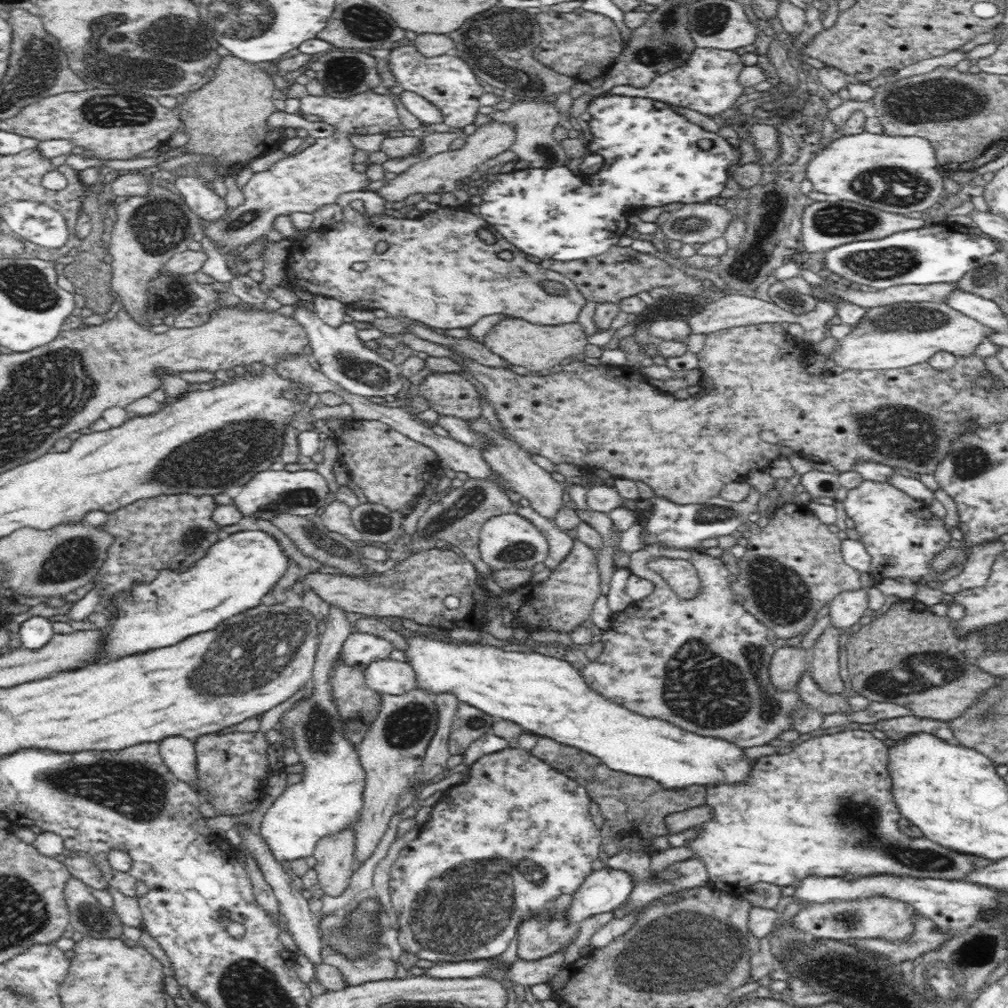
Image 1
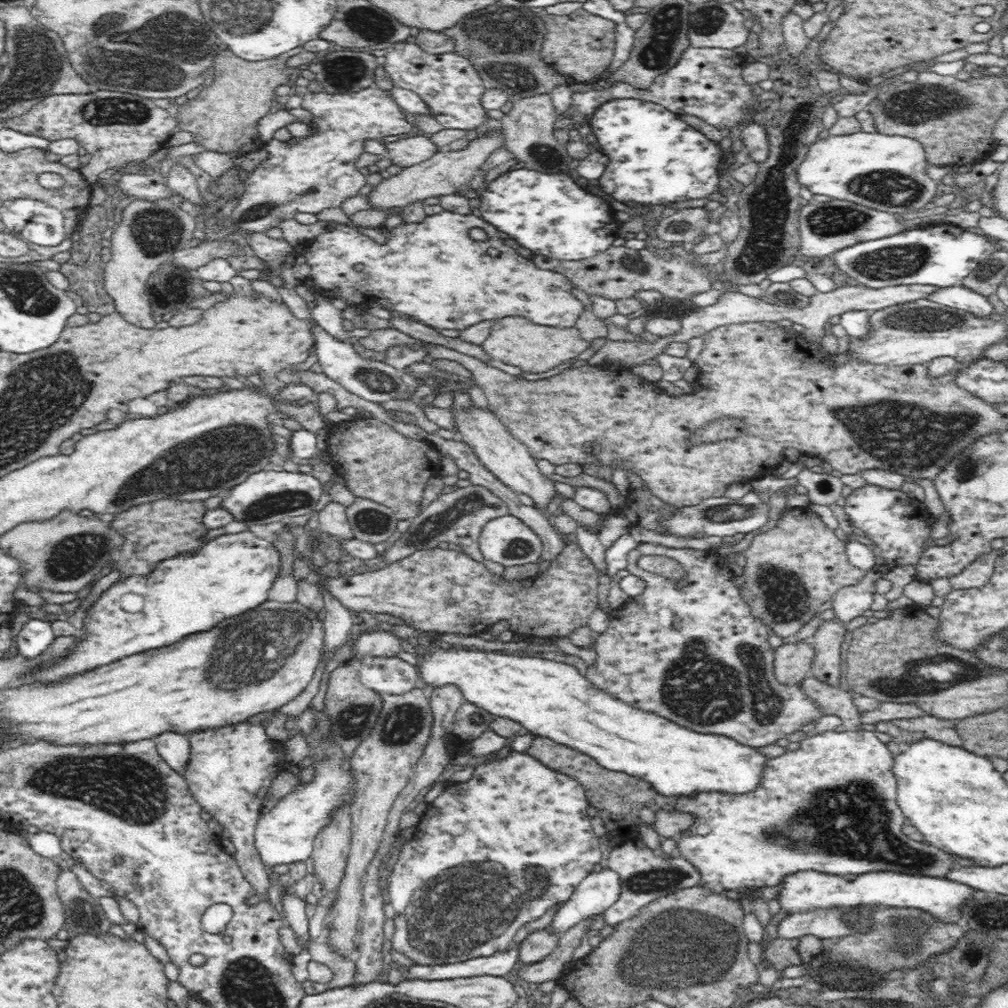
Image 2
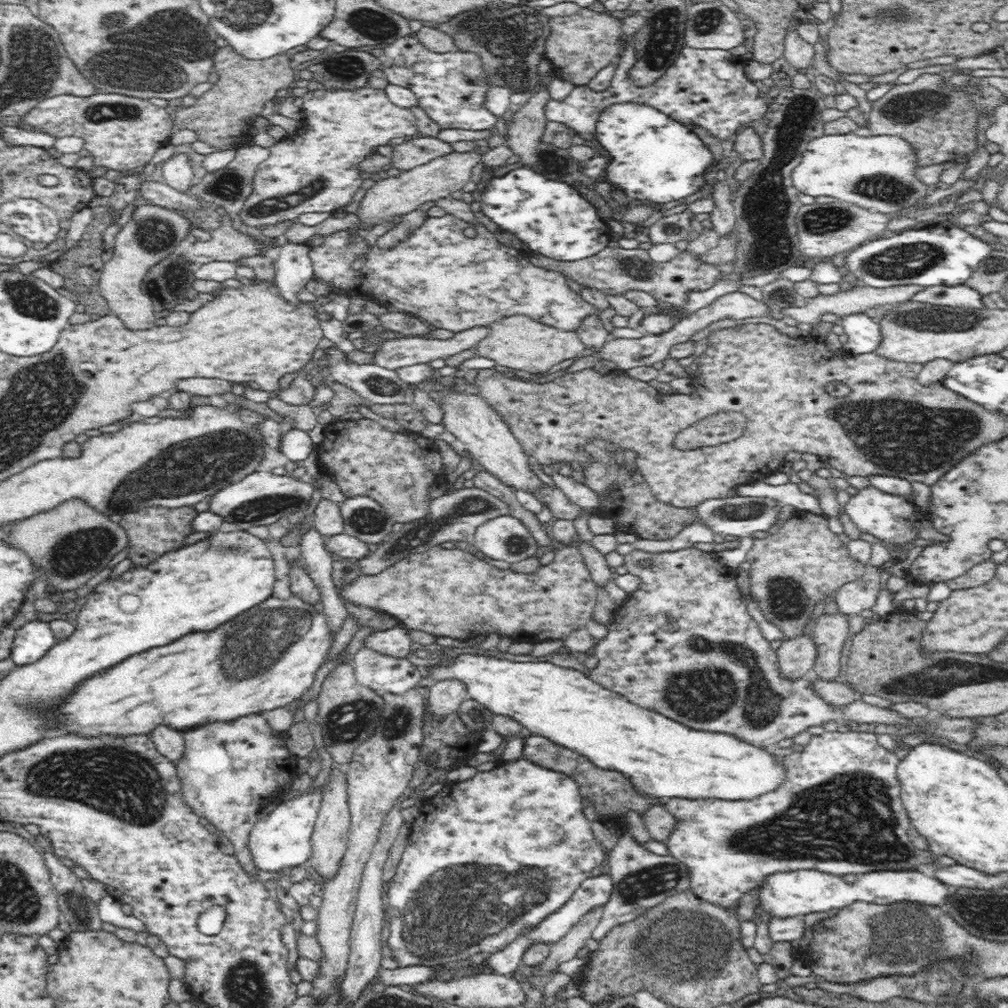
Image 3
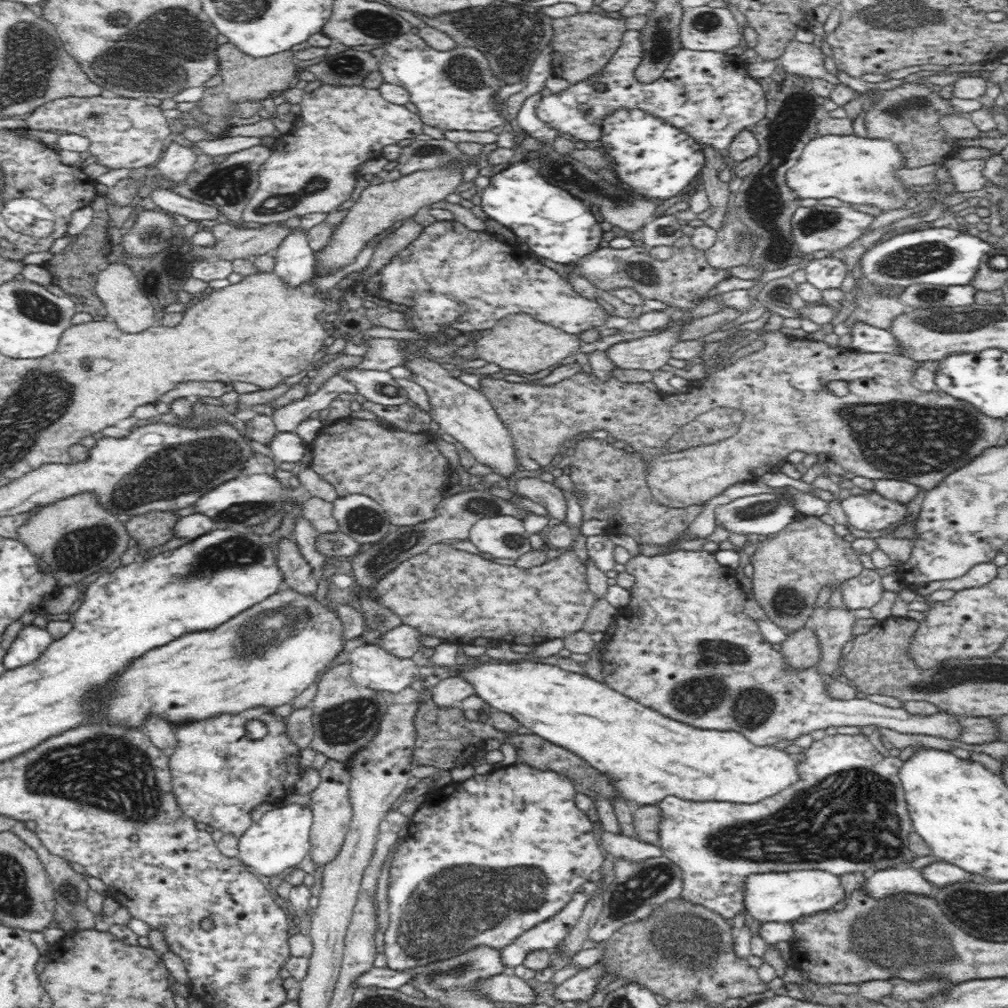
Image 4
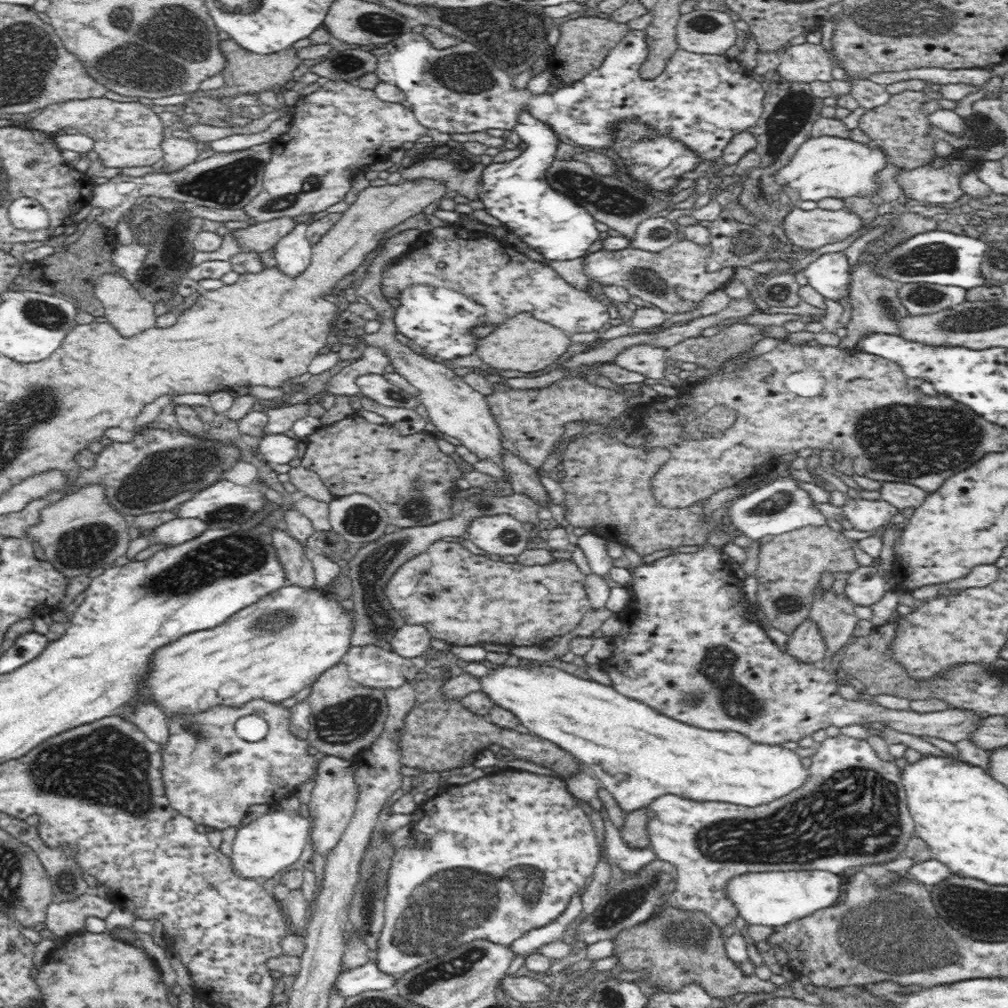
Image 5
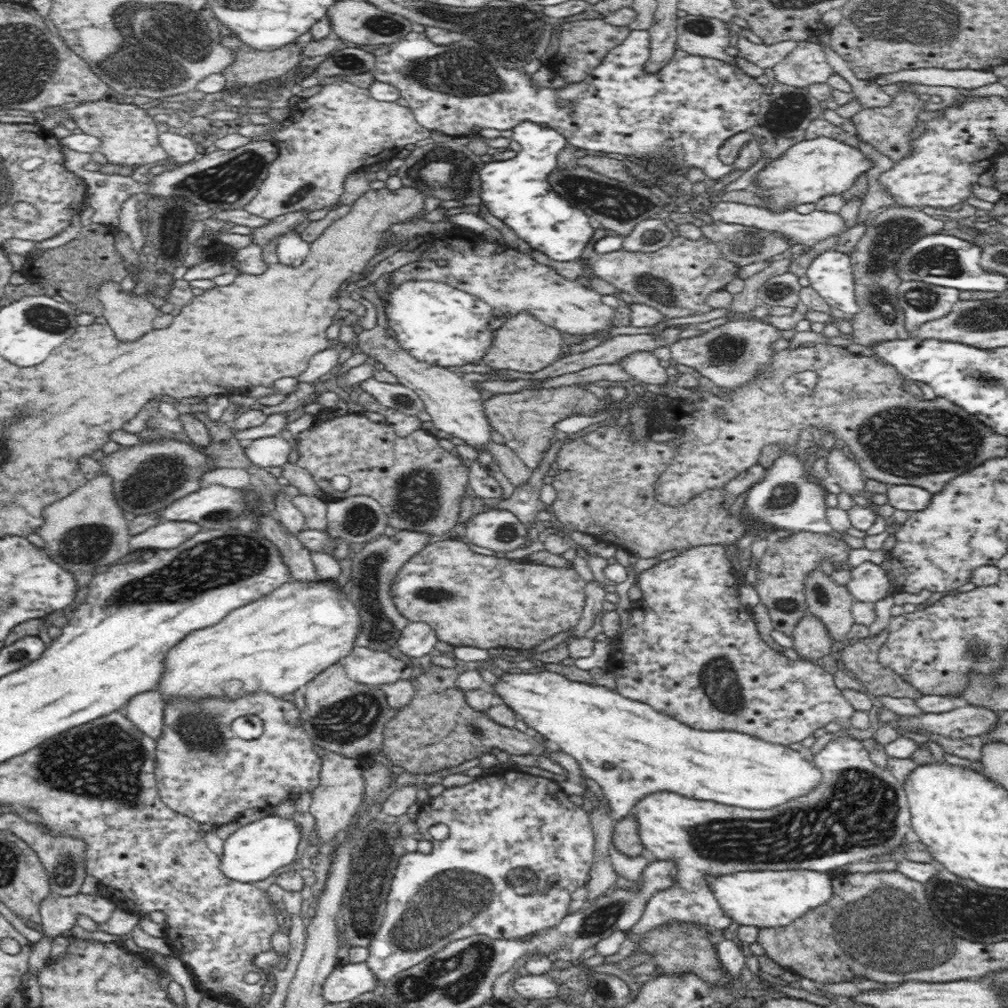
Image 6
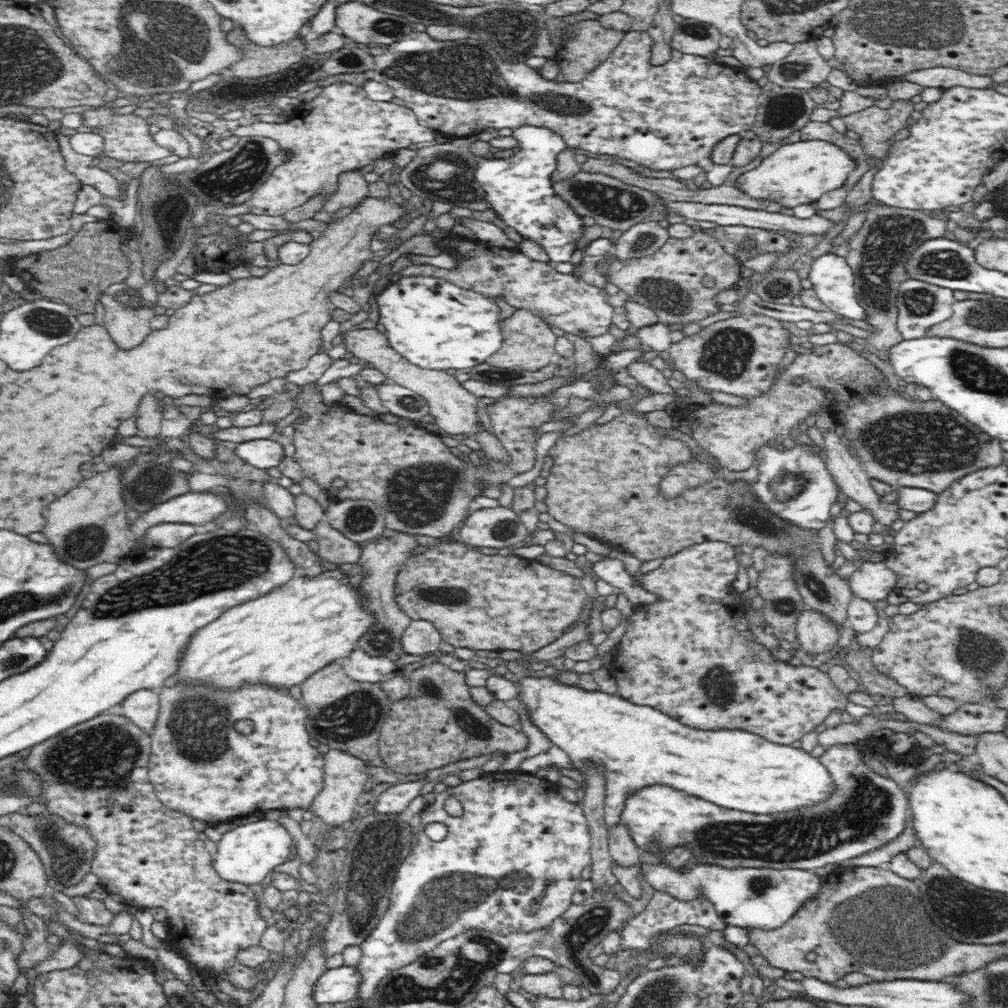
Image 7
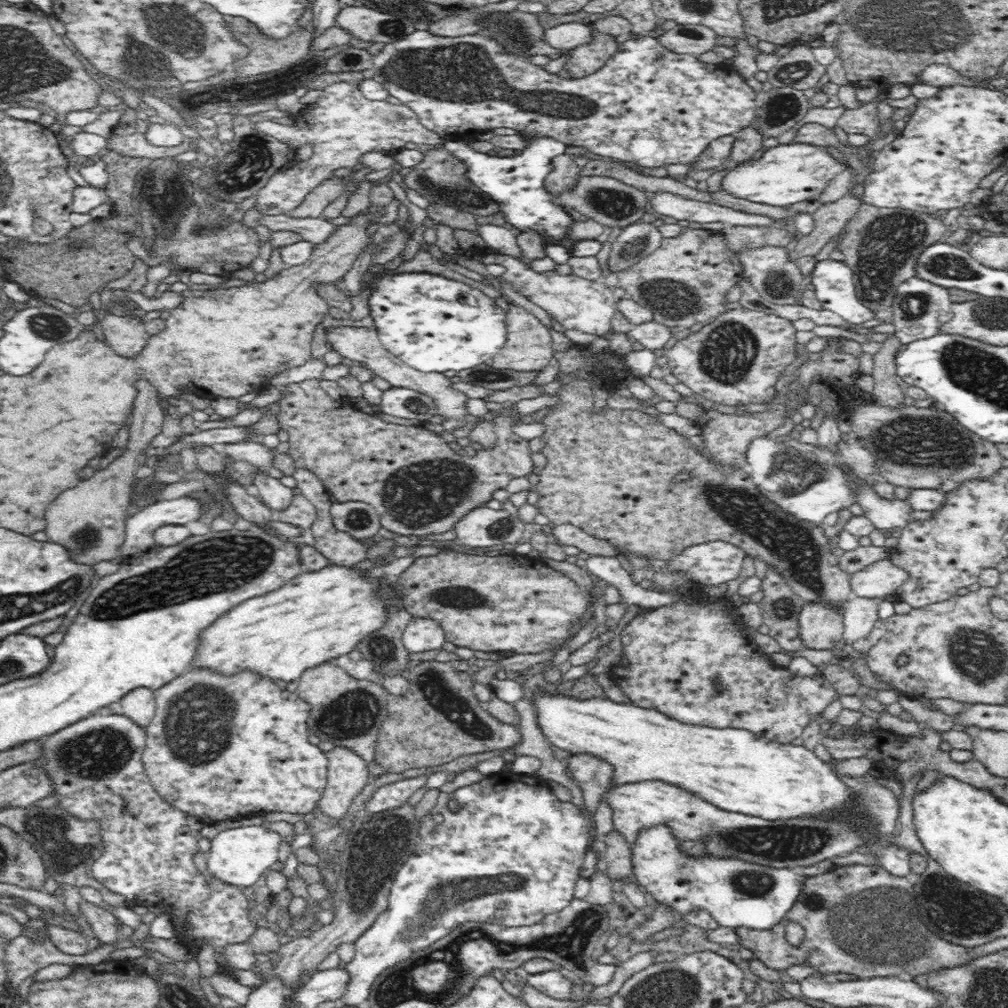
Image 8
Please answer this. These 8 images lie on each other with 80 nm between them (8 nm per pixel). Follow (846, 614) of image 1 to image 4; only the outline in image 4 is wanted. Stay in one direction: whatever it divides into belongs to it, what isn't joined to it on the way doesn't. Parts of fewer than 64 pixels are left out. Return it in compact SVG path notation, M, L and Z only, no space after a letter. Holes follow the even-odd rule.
M875 567L864 570L854 578L845 580L839 586L842 602L854 612L861 608L871 609L880 602L885 591L882 577L878 575Z

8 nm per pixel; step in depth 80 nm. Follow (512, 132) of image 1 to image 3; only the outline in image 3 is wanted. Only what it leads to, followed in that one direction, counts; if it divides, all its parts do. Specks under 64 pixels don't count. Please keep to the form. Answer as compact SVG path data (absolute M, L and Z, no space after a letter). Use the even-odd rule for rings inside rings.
M479 143L481 147L467 152L452 152L451 154L432 158L430 162L418 165L412 170L401 171L399 176L388 177L386 179L378 179L374 186L366 191L366 195L360 202L360 220L364 226L374 226L380 222L390 220L394 214L402 216L406 212L412 212L419 208L420 205L430 200L438 200L438 198L446 198L453 192L460 191L468 182L472 168L476 166L484 154L483 147L487 147L486 143Z

